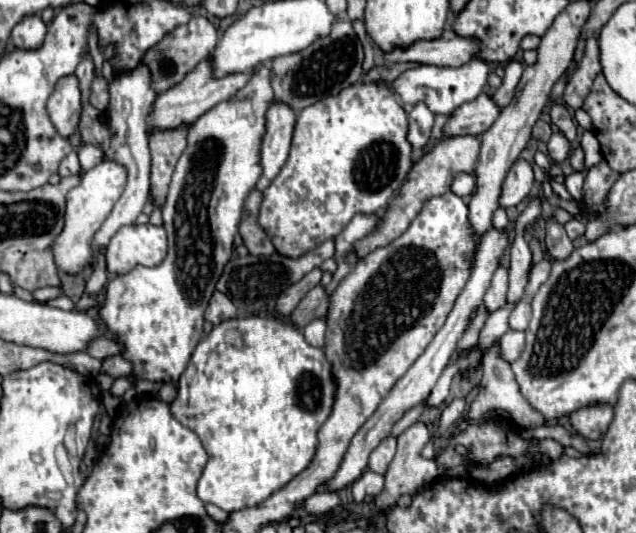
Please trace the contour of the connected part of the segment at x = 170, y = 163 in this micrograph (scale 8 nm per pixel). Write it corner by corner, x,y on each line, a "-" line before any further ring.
177,127
173,131
151,131
151,191
157,205
165,203
169,181
183,147
187,145
187,127

